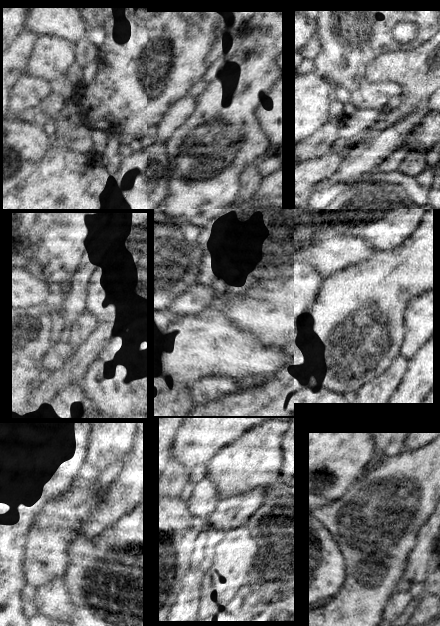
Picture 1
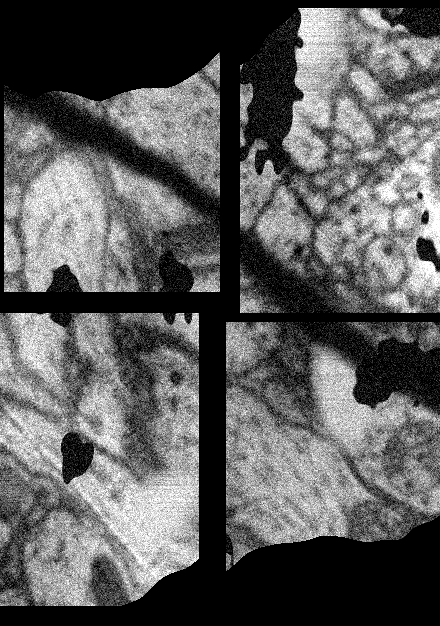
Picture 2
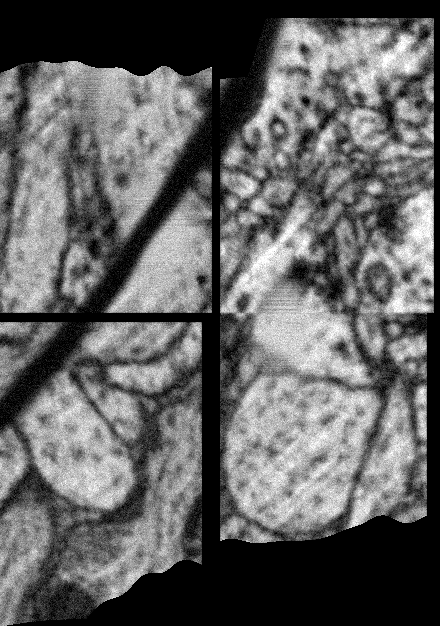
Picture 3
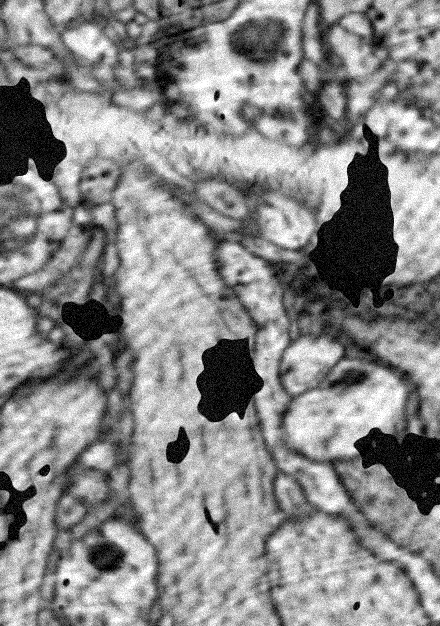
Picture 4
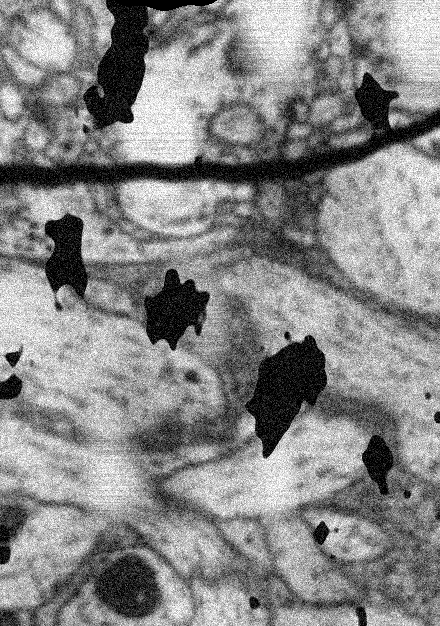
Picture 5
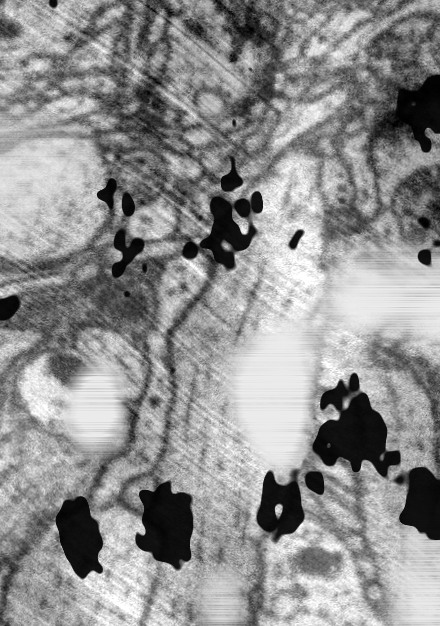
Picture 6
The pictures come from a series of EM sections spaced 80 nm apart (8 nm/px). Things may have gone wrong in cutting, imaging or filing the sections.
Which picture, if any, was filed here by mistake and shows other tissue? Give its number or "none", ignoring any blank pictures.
1

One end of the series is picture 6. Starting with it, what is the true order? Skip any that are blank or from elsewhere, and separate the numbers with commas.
6, 4, 3, 2, 5

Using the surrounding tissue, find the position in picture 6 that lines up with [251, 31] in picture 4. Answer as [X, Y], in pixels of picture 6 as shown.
[204, 19]

